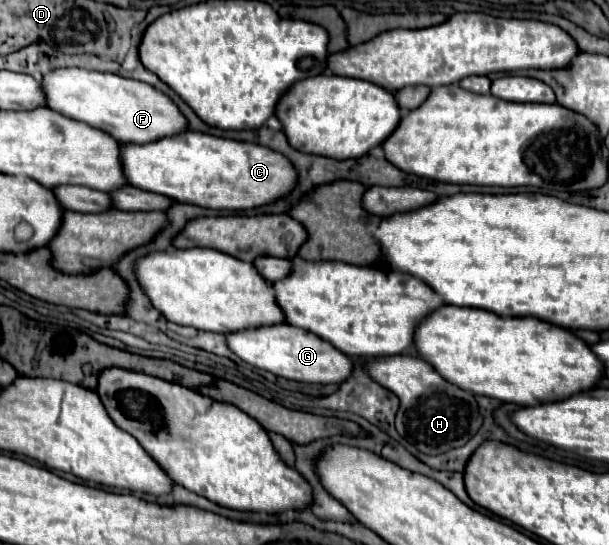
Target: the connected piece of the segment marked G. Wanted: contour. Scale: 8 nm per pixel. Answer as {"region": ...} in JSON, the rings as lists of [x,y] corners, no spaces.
{"region":[[[288,323],[276,325],[276,327],[244,329],[238,333],[230,333],[226,337],[228,337],[230,349],[242,361],[258,369],[266,369],[278,377],[304,381],[304,383],[320,383],[320,385],[338,383],[340,385],[344,379],[348,379],[348,375],[352,375],[352,369],[354,369],[350,357],[342,355],[342,351],[336,351],[332,343],[324,343],[324,339],[320,339],[318,335],[312,335],[310,331],[304,331],[304,329],[296,329]]]}

